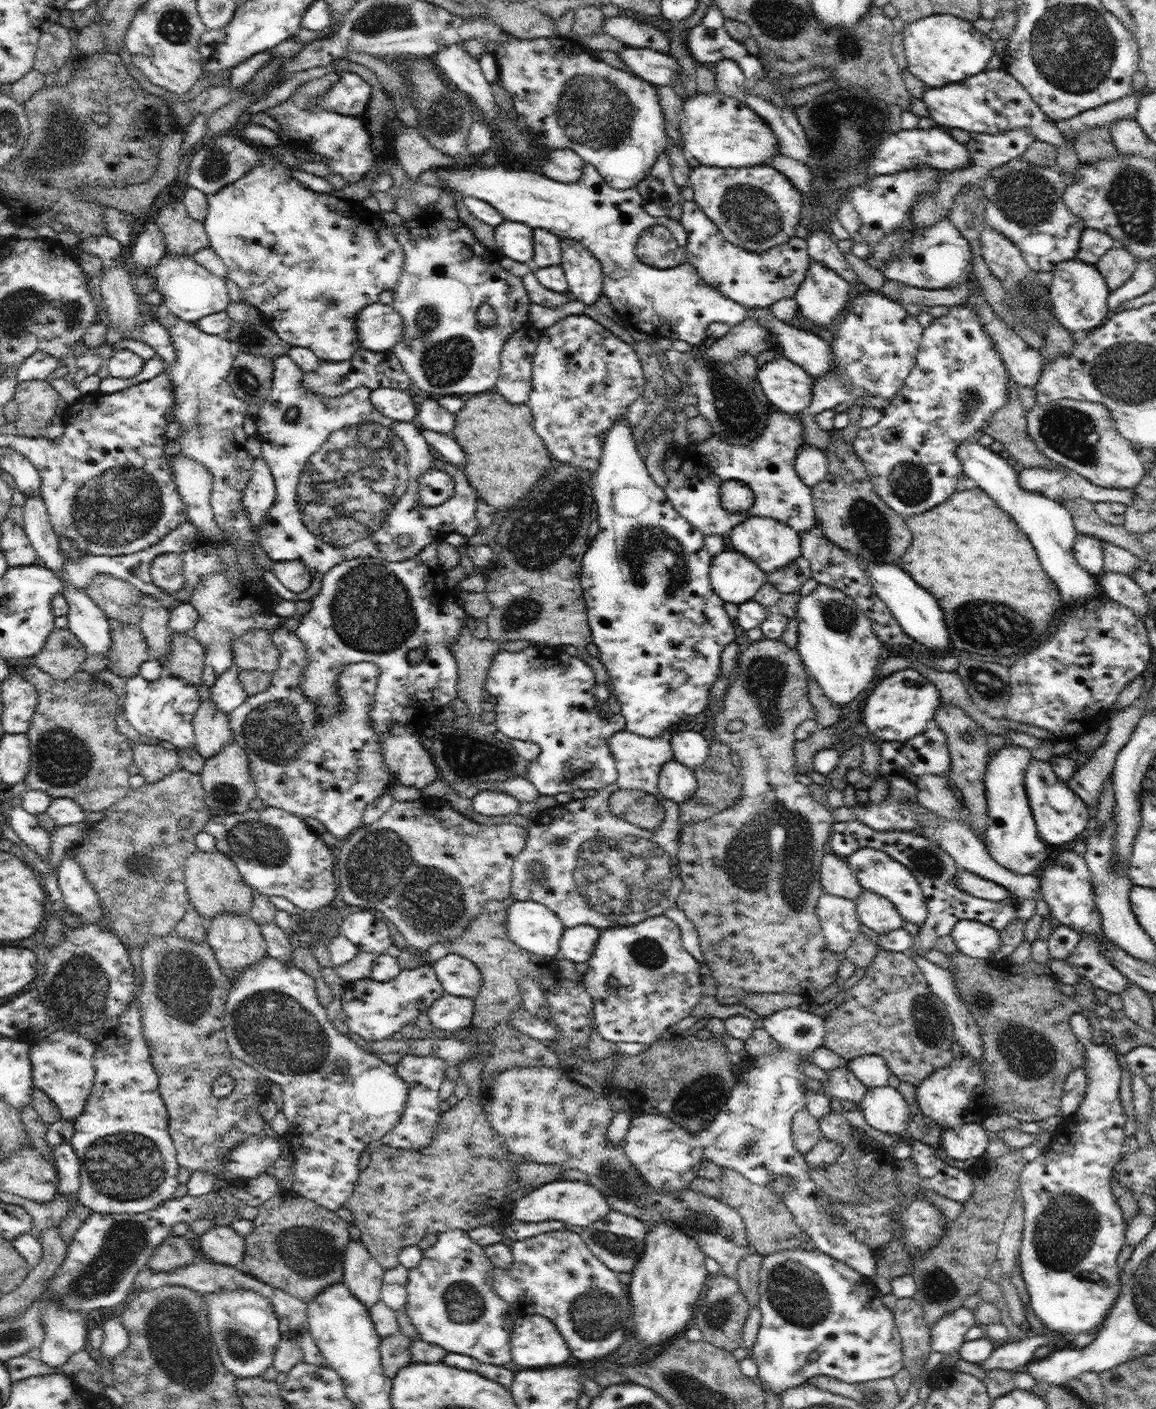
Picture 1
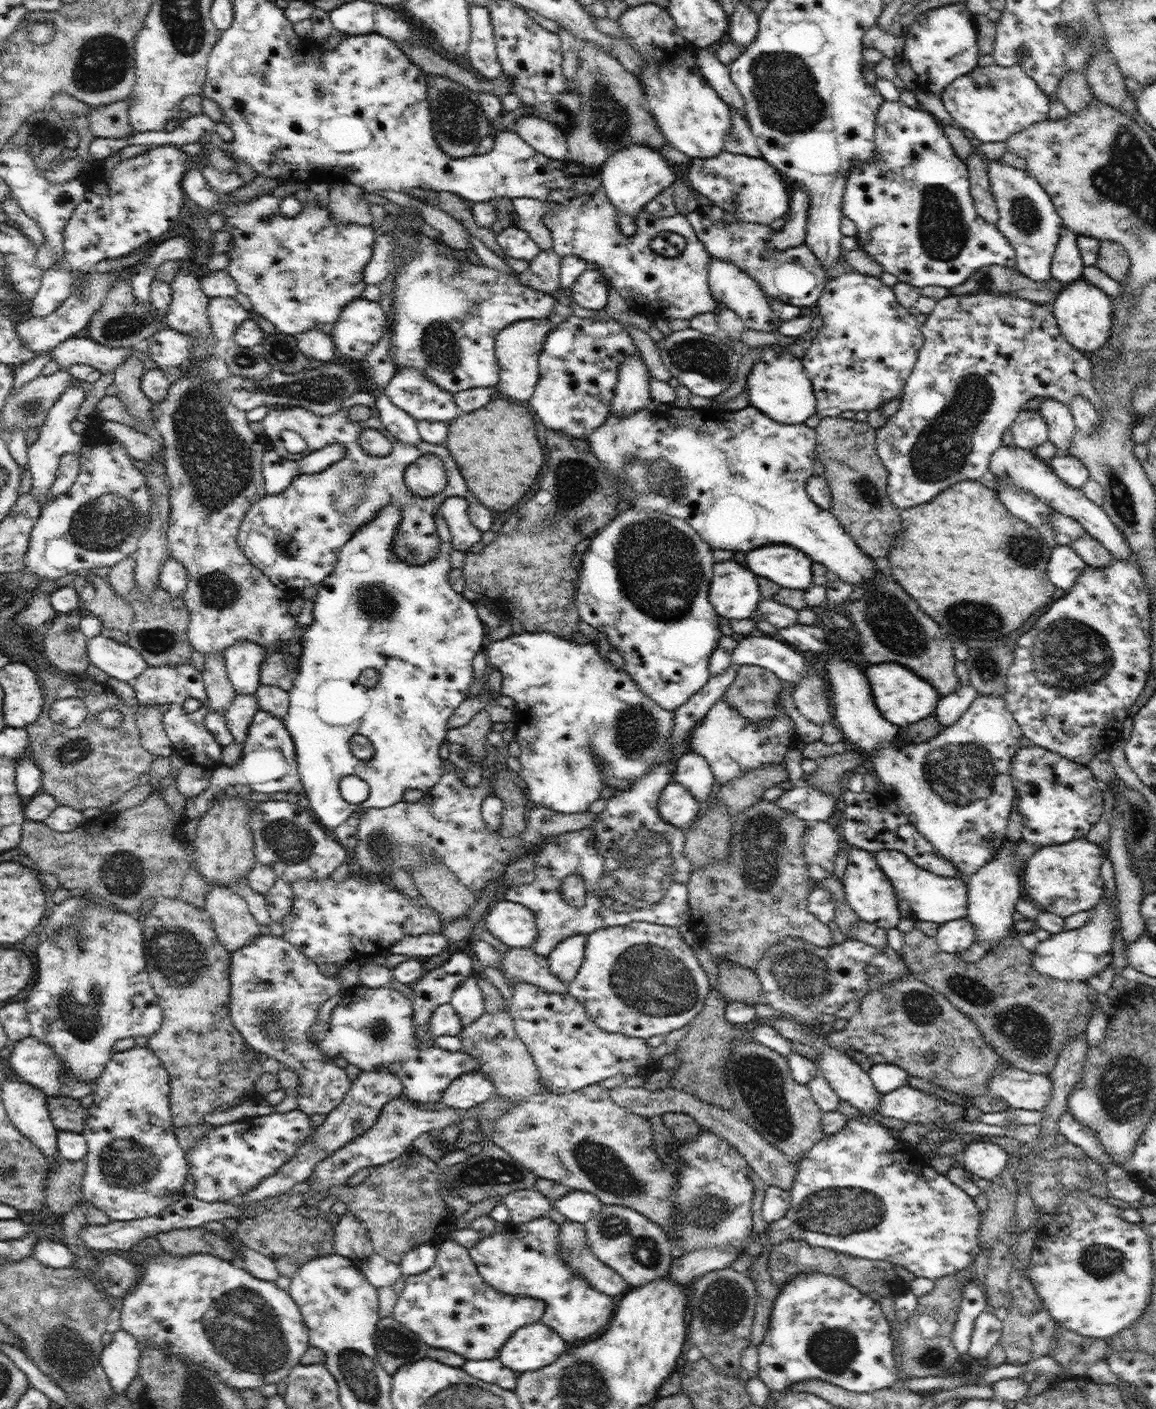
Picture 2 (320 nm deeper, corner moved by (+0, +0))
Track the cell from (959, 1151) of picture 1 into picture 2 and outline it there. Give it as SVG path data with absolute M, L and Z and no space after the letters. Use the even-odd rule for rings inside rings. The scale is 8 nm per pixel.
M978 1140L965 1145L960 1159L967 1171L980 1178L992 1180L1006 1169L1008 1153L998 1144Z

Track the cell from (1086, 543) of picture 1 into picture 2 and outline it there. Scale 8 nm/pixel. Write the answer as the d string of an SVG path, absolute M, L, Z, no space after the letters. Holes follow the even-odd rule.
M1058 545L1052 548L1048 561L1048 576L1056 588L1062 588L1067 592L1086 567L1083 558L1071 545Z

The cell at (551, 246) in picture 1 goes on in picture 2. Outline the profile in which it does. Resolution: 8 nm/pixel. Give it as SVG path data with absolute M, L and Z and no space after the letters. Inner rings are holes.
M520 197L512 200L512 203L514 204L514 213L517 215L517 221L514 224L525 230L542 251L552 247L551 232L542 218L546 214L558 212L558 208L531 197Z

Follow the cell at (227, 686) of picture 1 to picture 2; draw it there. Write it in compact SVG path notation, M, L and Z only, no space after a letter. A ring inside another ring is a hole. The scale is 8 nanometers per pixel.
M238 640L223 654L226 674L237 694L255 695L260 686L261 664L272 650L286 649L287 642L276 642L274 647L258 646L250 640Z

